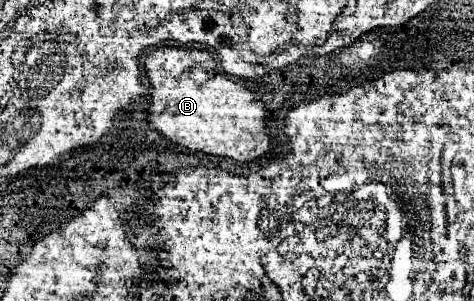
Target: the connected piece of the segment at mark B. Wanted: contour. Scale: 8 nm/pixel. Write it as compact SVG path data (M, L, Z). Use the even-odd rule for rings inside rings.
M173 46L159 48L147 56L145 68L153 88L149 122L171 142L189 150L227 156L237 162L253 162L271 150L273 142L267 128L267 108L259 102L257 94L227 78L209 52ZM195 62L203 64L211 74L205 86L195 86L189 78L189 68Z

